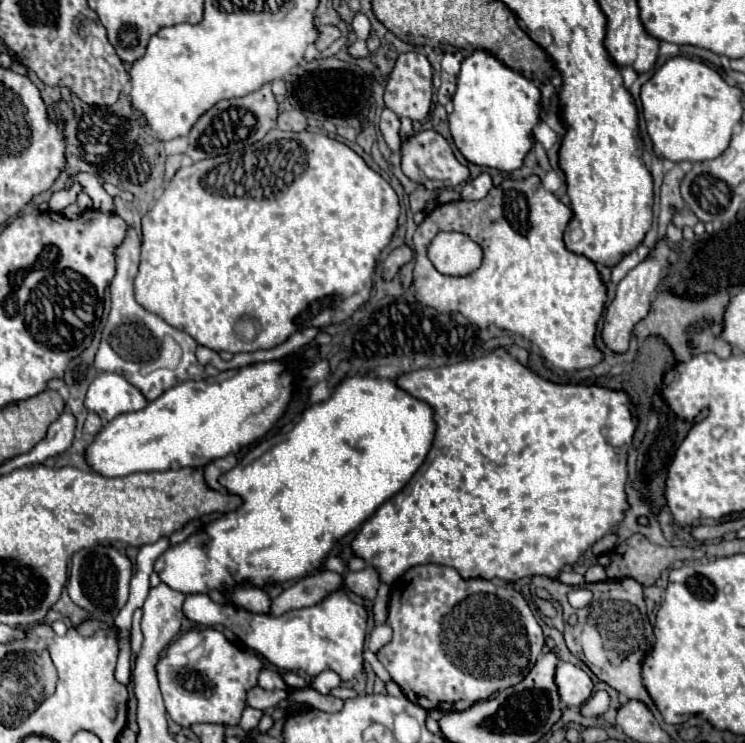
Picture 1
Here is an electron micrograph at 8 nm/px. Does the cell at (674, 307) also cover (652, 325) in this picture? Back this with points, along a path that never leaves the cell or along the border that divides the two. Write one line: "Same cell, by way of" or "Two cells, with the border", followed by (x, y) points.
Same cell, by way of (665, 319)

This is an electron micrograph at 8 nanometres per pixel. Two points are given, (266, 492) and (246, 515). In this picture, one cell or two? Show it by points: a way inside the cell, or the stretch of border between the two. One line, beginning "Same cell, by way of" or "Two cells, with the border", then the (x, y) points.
Same cell, by way of (258, 500), (244, 512)

